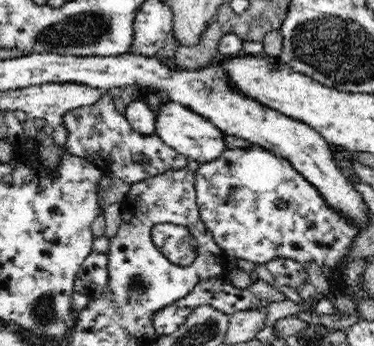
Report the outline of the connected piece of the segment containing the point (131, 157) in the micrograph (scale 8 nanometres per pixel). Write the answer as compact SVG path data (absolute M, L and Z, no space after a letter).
M105 94L95 104L80 106L65 112L62 124L69 132L64 149L83 158L102 172L113 173L127 183L137 183L173 170L187 169L189 160L170 148L157 136L144 136L133 131L126 116L115 105L111 95Z

